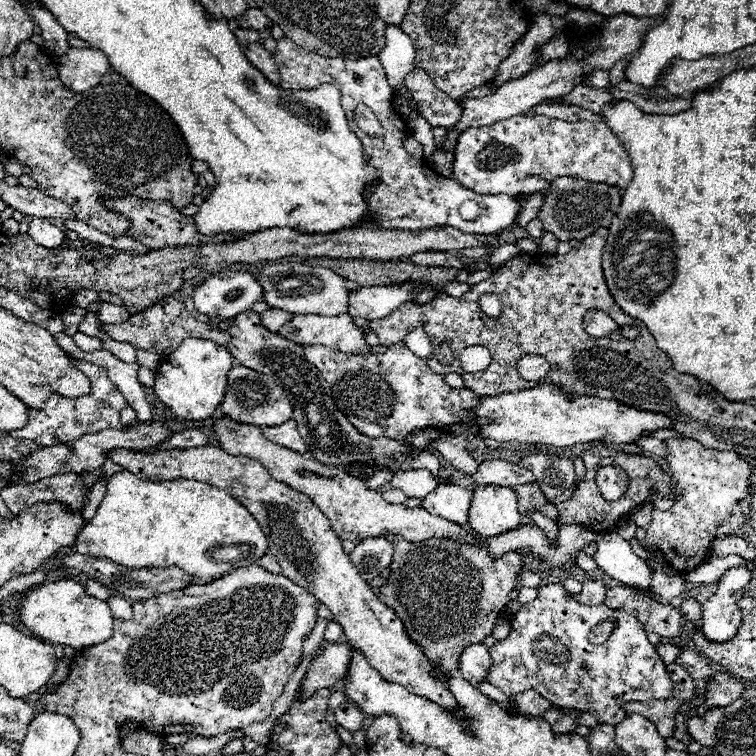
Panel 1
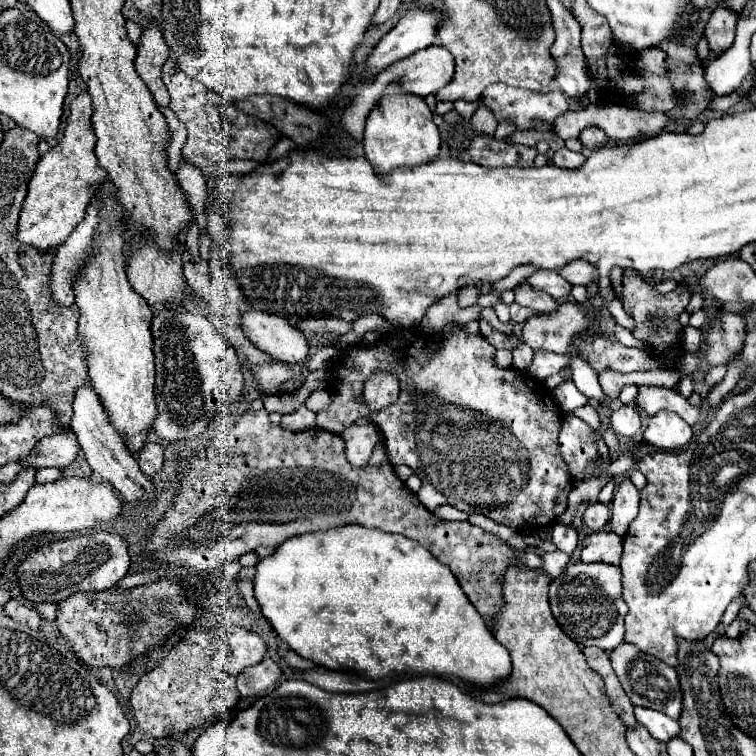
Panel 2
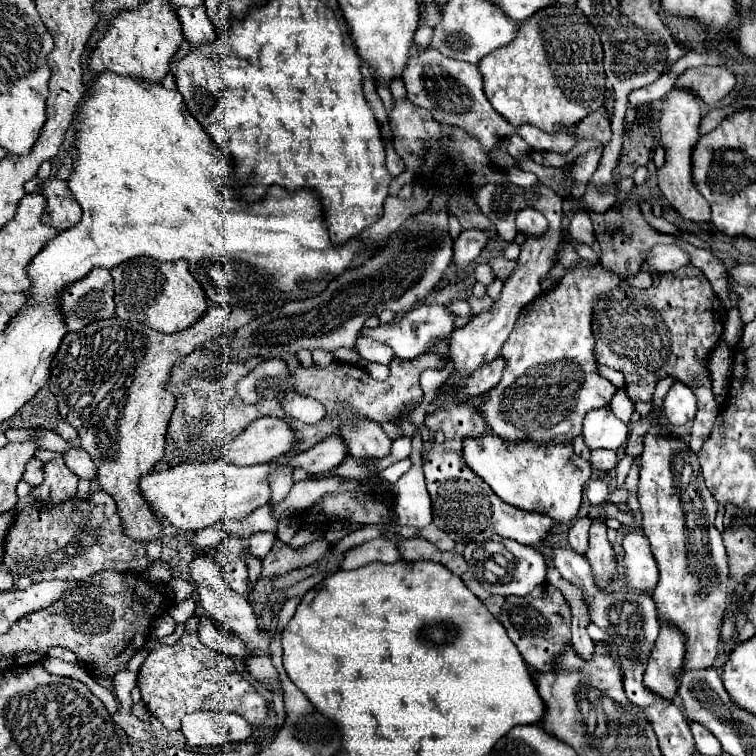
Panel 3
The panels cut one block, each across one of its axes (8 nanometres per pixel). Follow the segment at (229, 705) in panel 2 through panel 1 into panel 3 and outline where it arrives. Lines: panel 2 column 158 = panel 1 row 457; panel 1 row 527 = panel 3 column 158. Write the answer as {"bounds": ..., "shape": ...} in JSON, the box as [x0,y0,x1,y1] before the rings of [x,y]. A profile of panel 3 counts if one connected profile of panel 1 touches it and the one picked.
{"bounds":[138,616,268,732],"shape":[[[192,616],[190,620],[186,620],[186,632],[176,644],[158,646],[144,660],[144,664],[142,664],[140,672],[138,672],[138,688],[142,692],[142,700],[144,700],[146,708],[150,710],[152,716],[156,716],[164,724],[164,728],[168,728],[172,732],[180,730],[180,720],[182,720],[184,714],[198,712],[198,710],[236,712],[236,714],[242,714],[252,726],[260,726],[262,720],[268,714],[268,704],[266,704],[264,696],[258,692],[258,688],[250,680],[246,680],[242,674],[238,674],[234,670],[234,664],[232,664],[230,656],[224,656],[224,654],[204,646],[198,640],[198,620],[200,620],[198,616]]]}

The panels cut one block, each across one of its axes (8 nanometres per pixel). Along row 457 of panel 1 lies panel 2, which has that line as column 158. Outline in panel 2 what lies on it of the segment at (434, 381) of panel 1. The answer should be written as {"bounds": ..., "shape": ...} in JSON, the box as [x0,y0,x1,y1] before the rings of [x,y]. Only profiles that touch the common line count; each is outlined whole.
{"bounds":[138,442,164,476],"shape":[[[150,442],[148,446],[144,446],[138,454],[138,464],[140,464],[140,470],[148,476],[156,474],[160,468],[162,468],[162,462],[164,462],[164,446],[158,444],[158,442]]]}

